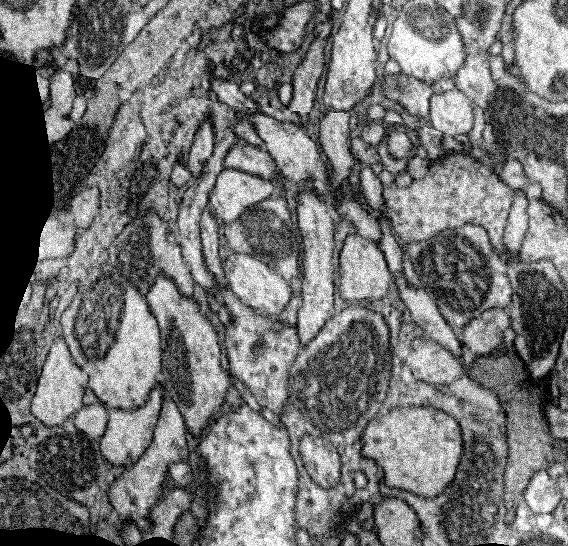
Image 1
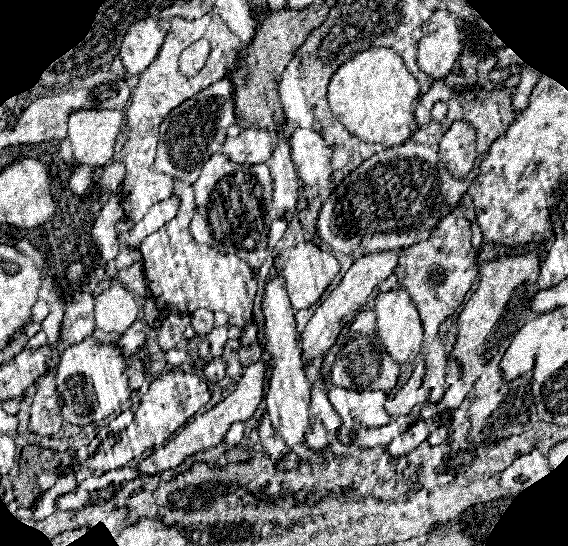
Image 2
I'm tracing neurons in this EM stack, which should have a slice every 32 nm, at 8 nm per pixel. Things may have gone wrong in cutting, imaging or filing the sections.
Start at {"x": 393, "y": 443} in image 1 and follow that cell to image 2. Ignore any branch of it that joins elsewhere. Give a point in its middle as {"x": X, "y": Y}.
{"x": 372, "y": 95}

